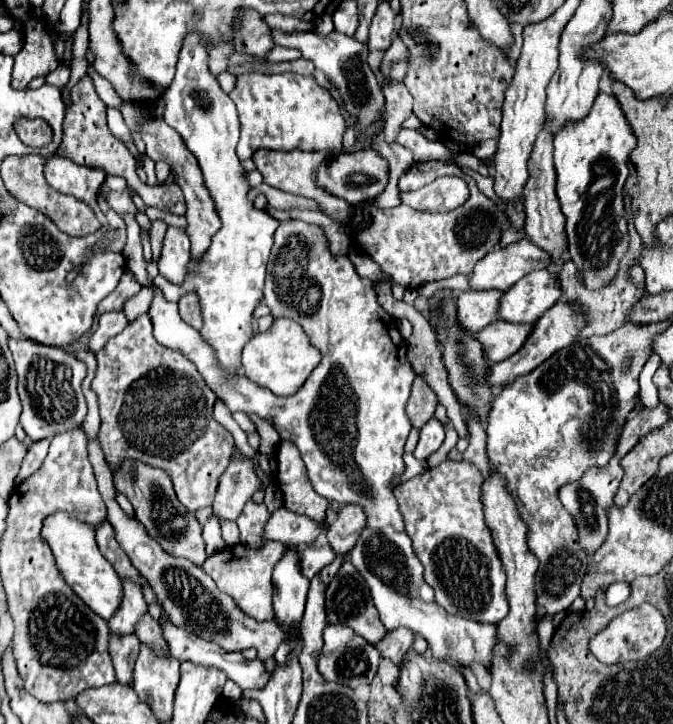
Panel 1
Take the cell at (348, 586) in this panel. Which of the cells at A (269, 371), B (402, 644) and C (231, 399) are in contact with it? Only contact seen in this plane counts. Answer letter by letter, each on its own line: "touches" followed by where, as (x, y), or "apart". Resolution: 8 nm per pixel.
A: apart
B: touches (382, 639)
C: touches (370, 592)

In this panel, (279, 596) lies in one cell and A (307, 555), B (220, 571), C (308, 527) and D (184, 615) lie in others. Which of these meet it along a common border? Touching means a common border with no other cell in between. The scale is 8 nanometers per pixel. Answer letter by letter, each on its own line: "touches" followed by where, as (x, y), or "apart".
A: touches (299, 567)
B: touches (272, 582)
C: touches (292, 545)
D: touches (279, 625)

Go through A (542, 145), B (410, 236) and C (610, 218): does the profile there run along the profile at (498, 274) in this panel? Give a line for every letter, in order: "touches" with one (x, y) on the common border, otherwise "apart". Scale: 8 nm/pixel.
A: touches (541, 248)
B: touches (482, 259)
C: apart

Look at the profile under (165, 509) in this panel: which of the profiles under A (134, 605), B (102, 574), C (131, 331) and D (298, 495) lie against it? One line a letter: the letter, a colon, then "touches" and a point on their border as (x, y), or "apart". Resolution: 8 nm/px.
A: apart
B: apart
C: touches (166, 474)
D: apart

